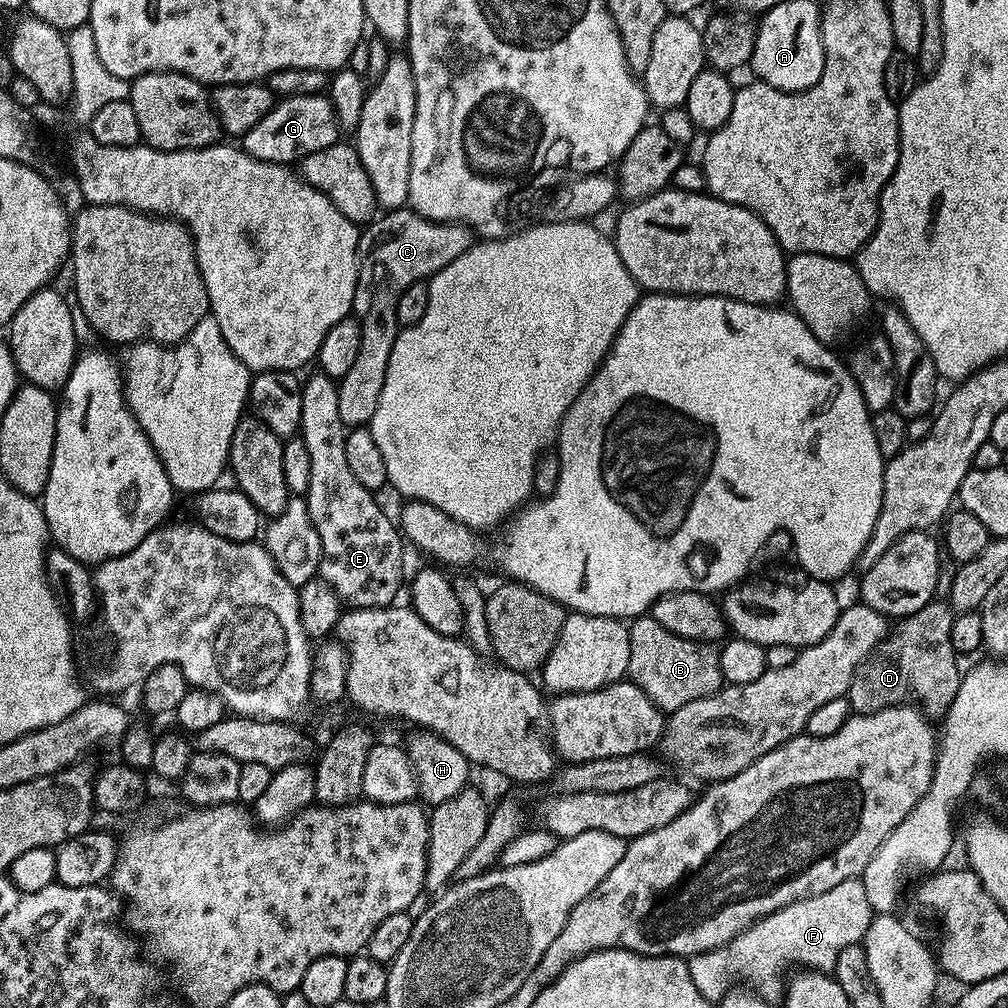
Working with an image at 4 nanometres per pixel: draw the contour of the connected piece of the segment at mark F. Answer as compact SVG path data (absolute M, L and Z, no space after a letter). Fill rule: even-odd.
M863 879L838 882L838 886L826 890L826 894L788 904L774 914L755 920L729 944L691 957L688 960L690 978L694 978L694 986L698 986L704 997L713 1002L720 1001L737 982L748 982L744 980L753 980L755 991L764 999L779 1001L786 987L784 971L787 968L831 973L838 954L842 954L846 946L863 941L873 915L870 902L866 902Z

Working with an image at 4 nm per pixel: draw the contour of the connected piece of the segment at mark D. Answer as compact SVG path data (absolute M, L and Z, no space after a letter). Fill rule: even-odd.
M940 598L922 606L914 614L903 617L900 624L889 631L886 639L858 666L848 687L849 709L855 715L865 716L896 704L915 702L929 718L943 718L958 694L962 667L958 653L950 642L954 612Z

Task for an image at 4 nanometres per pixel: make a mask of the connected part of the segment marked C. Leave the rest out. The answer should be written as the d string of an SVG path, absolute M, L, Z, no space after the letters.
M408 206L377 215L361 231L358 253L360 269L352 311L355 320L360 323L362 343L353 368L336 385L338 415L342 417L345 429L371 425L374 410L378 410L378 397L382 395L382 382L386 382L386 366L390 362L390 350L394 350L398 331L398 298L402 298L411 284L427 281L438 270L450 266L450 262L471 248L473 243L473 233L463 224L443 224L437 220L428 220Z

